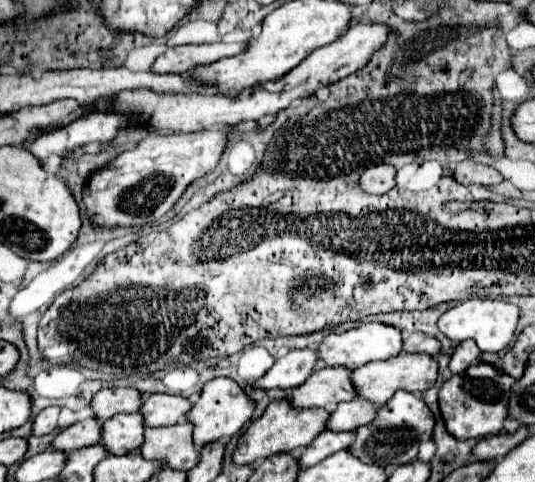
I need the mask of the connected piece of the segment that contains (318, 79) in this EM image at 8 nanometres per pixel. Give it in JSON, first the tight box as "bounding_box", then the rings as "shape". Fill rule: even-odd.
{"bounding_box":[99,24,389,134],"shape":[[[357,24],[351,26],[349,32],[335,42],[317,48],[311,52],[299,66],[273,82],[263,82],[253,88],[239,92],[239,96],[223,96],[223,94],[151,94],[151,90],[123,90],[119,94],[119,102],[115,106],[99,106],[99,110],[143,110],[143,126],[149,134],[187,134],[199,132],[207,128],[235,126],[241,122],[261,122],[275,116],[279,110],[285,110],[295,100],[305,100],[313,96],[319,86],[327,86],[339,82],[359,68],[367,64],[371,54],[381,48],[387,40],[389,28],[381,24]]]}

